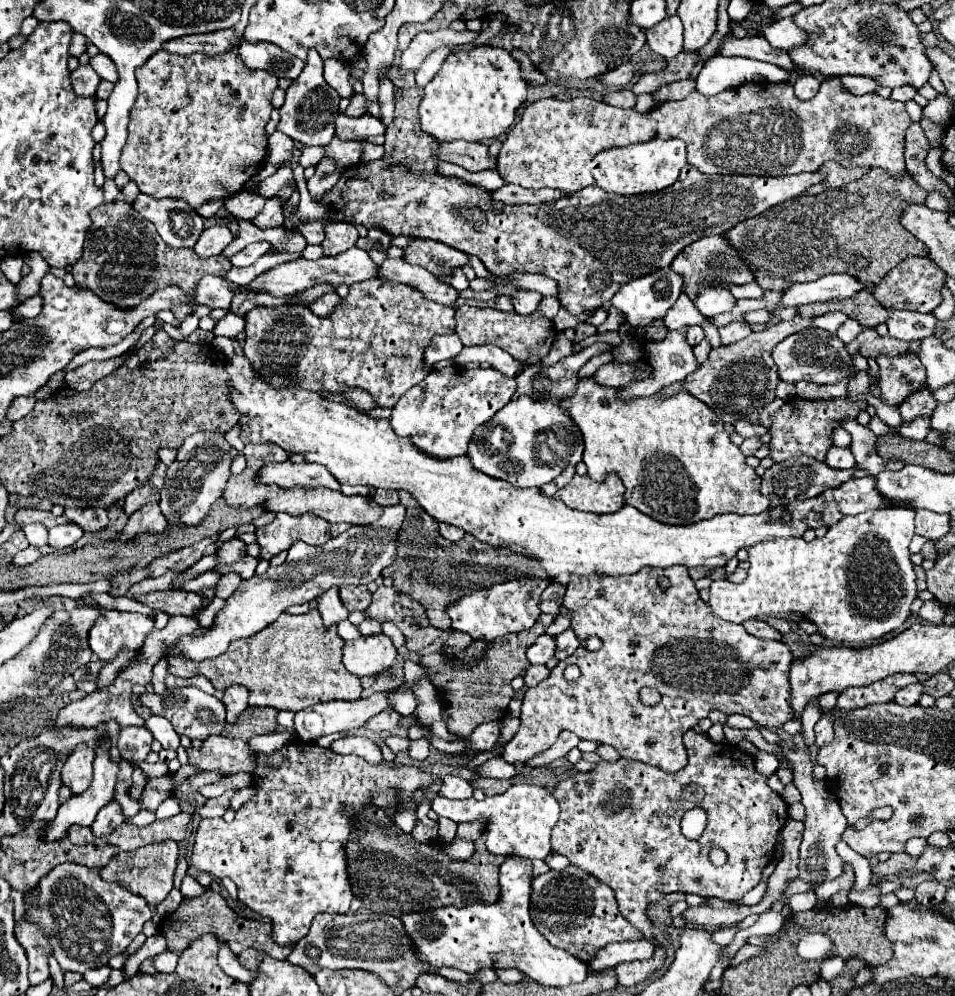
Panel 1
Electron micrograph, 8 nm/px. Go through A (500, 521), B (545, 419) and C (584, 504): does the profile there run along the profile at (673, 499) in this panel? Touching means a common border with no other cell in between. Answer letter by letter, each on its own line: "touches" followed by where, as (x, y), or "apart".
A: touches (693, 522)
B: touches (576, 426)
C: touches (617, 477)

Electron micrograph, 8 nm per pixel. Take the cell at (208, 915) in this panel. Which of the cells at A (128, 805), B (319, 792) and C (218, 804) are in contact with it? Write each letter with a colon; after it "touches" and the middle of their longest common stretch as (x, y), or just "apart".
A: apart
B: touches (275, 942)
C: apart

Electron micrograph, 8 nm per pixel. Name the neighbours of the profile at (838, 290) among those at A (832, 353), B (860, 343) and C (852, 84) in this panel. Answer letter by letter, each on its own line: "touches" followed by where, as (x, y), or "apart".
A: apart
B: apart
C: apart

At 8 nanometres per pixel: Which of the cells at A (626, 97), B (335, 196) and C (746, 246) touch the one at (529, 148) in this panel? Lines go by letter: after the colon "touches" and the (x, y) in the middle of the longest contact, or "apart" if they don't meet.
A: touches (618, 106)
B: touches (748, 174)
C: touches (888, 173)

